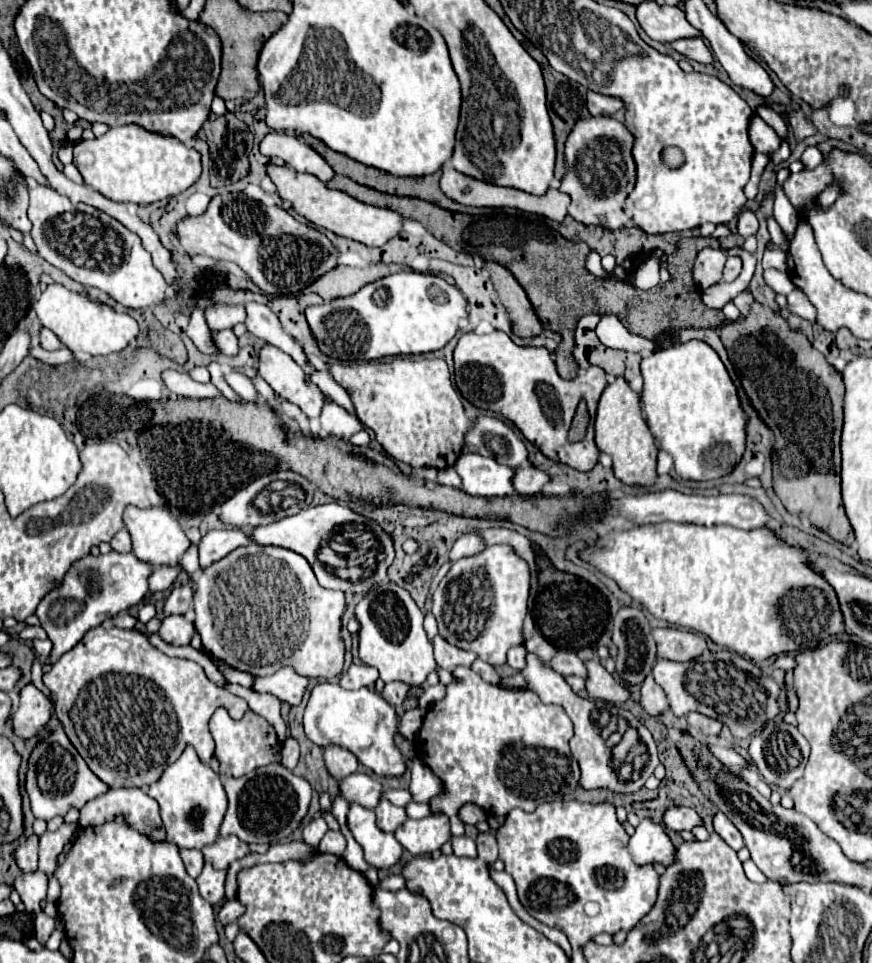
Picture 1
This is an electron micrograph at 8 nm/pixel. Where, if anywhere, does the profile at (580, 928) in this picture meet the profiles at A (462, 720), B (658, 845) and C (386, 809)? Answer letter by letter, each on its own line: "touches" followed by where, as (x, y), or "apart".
A: touches (537, 807)
B: touches (631, 855)
C: apart

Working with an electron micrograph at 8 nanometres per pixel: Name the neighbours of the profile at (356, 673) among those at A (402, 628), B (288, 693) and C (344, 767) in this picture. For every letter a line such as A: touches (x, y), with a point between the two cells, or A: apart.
A: touches (373, 667)
B: apart
C: apart

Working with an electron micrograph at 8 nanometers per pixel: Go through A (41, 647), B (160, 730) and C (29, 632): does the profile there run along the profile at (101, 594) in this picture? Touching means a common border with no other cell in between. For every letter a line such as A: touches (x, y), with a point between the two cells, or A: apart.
A: touches (51, 649)
B: touches (78, 641)
C: touches (44, 631)

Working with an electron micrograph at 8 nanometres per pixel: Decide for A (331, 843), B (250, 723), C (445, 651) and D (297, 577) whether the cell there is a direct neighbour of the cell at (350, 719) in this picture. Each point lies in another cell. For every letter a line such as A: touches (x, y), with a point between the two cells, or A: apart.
A: apart
B: apart
C: apart
D: touches (325, 680)

